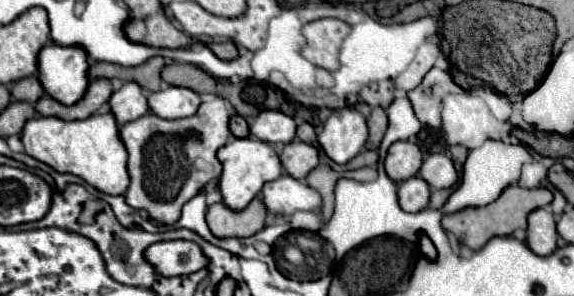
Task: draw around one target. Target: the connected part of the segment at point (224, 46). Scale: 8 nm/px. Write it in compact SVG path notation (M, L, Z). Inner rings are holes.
M226 40L226 42L212 42L210 48L212 48L212 52L214 52L218 58L222 58L222 60L232 60L232 58L238 56L238 48L236 48L236 44L230 42L230 40Z

